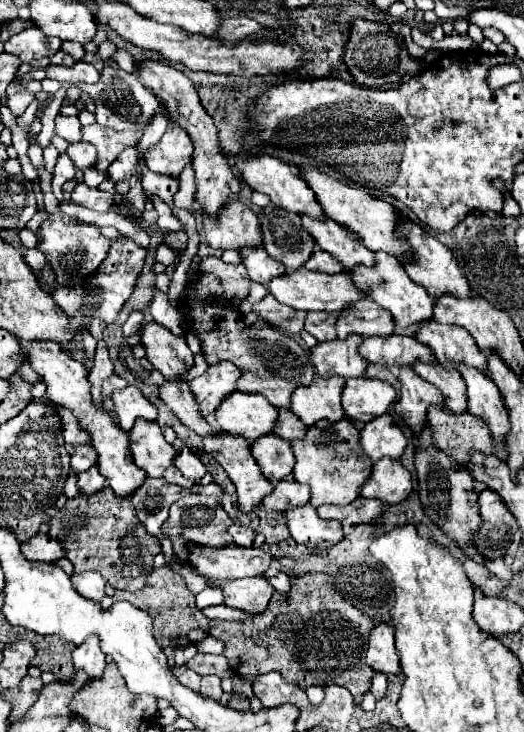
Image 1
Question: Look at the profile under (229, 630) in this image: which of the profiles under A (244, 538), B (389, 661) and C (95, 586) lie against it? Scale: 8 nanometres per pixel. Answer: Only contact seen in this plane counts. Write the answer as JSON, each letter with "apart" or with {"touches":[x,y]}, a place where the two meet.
{"A":"apart","B":{"touches":[365,651]},"C":"apart"}

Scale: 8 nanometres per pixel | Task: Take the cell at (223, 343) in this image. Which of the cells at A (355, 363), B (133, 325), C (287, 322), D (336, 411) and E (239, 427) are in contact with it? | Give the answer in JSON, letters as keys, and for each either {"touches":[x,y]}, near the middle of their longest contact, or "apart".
{"A":{"touches":[312,363]},"B":"apart","C":{"touches":[274,326]},"D":{"touches":[299,387]},"E":{"touches":[260,395]}}

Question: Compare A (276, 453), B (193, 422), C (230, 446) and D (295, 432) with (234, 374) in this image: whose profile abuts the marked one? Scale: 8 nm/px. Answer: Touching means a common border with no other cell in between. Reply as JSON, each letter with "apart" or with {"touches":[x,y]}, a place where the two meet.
{"A":"apart","B":{"touches":[196,401]},"C":"apart","D":"apart"}

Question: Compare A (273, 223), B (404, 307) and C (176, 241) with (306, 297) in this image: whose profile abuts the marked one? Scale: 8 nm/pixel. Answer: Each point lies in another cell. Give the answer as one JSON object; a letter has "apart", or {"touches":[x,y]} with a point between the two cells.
{"A":{"touches":[295,269]},"B":{"touches":[358,284]},"C":"apart"}

